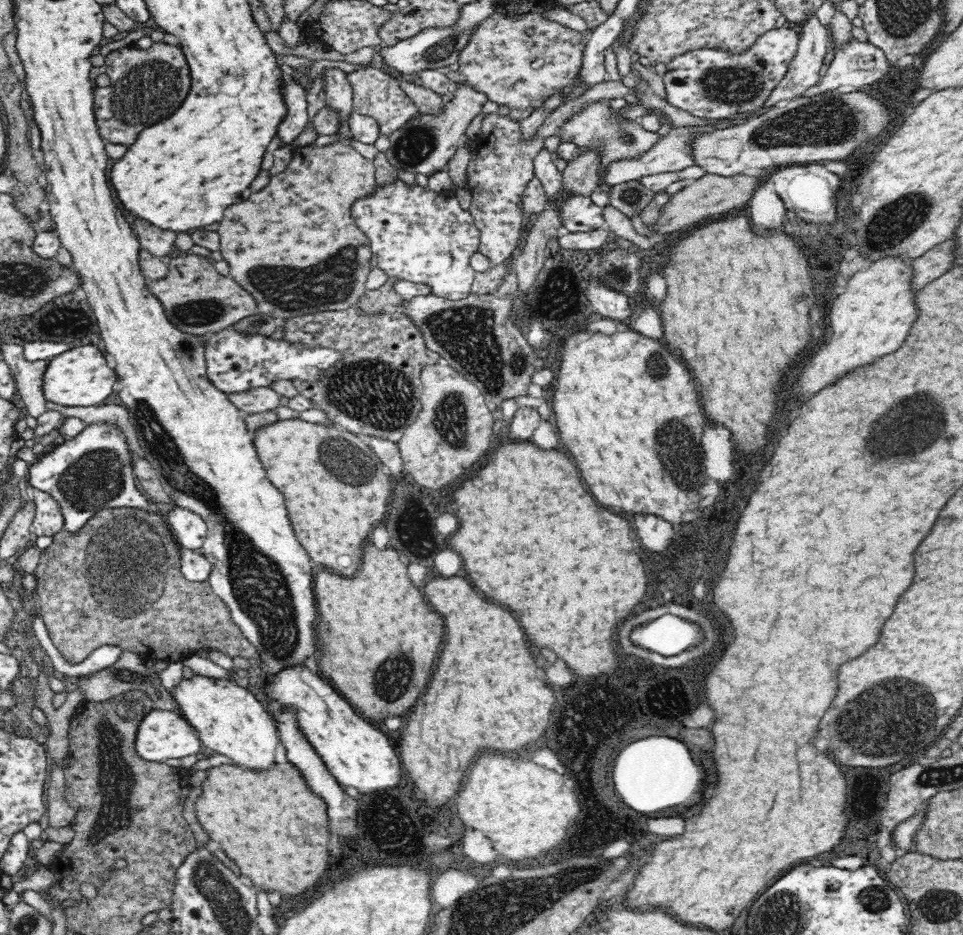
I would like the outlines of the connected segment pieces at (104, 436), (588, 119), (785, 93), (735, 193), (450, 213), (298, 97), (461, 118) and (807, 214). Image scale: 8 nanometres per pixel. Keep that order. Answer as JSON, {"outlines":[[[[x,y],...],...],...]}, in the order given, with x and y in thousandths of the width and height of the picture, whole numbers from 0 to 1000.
{"outlines":[[[[110,452],[90,455],[81,465],[69,467],[54,481],[44,484],[29,498],[29,524],[39,523],[56,532],[67,554],[65,566],[79,570],[106,543],[148,543],[164,547],[139,519],[137,491],[131,467],[123,456]]],[[[622,109],[611,111],[602,122],[598,122],[594,128],[582,134],[578,143],[586,152],[596,152],[602,158],[614,156],[622,160],[625,166],[625,181],[631,178],[636,171],[646,171],[646,169],[656,169],[667,163],[671,163],[683,152],[687,145],[682,141],[673,141],[665,136],[664,130],[651,129],[637,118],[632,112],[625,113]]],[[[843,13],[835,24],[829,26],[829,36],[830,45],[828,50],[828,58],[825,60],[825,63],[821,65],[821,68],[818,73],[817,79],[813,86],[810,86],[810,90],[806,93],[799,103],[798,109],[795,112],[811,112],[816,110],[821,106],[826,106],[831,103],[835,96],[849,91],[852,83],[852,73],[854,66],[856,66],[856,61],[858,60],[858,53],[860,53],[860,48],[863,47],[863,44],[860,43],[860,28],[856,28],[852,20],[848,18],[847,13]]],[[[733,186],[724,193],[715,195],[711,201],[697,209],[697,212],[685,220],[683,225],[683,233],[675,240],[671,240],[673,245],[678,249],[687,252],[706,246],[706,244],[714,244],[719,240],[727,240],[735,233],[744,233],[746,229],[754,229],[760,227],[764,222],[776,220],[777,214],[781,212],[783,203],[790,197],[791,189],[767,188],[760,189],[741,188]]],[[[413,190],[400,199],[391,197],[388,205],[368,214],[363,218],[363,230],[370,243],[384,256],[384,268],[390,276],[391,286],[403,297],[444,305],[447,316],[460,320],[480,321],[488,317],[488,308],[495,292],[488,283],[488,276],[497,270],[498,247],[489,227],[478,221],[470,204],[453,205],[445,200],[435,199],[432,194],[425,198]]],[[[307,87],[301,88],[297,91],[297,95],[294,96],[294,102],[297,103],[297,114],[299,120],[297,128],[290,133],[289,136],[289,154],[288,158],[295,156],[304,156],[303,152],[314,143],[318,138],[318,132],[321,130],[319,122],[319,103],[312,90]]],[[[484,89],[470,90],[469,105],[451,123],[436,121],[404,143],[406,155],[400,163],[405,175],[409,180],[418,180],[422,184],[447,187],[450,183],[463,180],[465,171],[474,163],[474,158],[483,147],[490,128],[501,121],[506,109],[506,101],[498,98]]],[[[850,174],[820,175],[802,181],[796,188],[803,194],[817,225],[825,225],[828,231],[839,235],[841,240],[845,237],[860,241],[868,237],[868,205],[872,203],[873,193],[868,186],[858,182],[858,179]]]]}

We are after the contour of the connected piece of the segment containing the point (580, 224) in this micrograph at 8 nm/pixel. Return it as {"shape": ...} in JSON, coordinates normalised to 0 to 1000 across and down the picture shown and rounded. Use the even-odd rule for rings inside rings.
{"shape":[[[592,209],[580,216],[585,242],[591,248],[613,248],[629,243],[625,222],[615,217],[613,211]]]}

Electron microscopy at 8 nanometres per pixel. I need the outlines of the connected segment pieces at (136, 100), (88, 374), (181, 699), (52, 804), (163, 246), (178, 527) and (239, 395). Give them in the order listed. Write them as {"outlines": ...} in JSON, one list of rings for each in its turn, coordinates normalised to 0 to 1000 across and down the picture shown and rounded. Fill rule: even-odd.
{"outlines":[[[[170,44],[158,45],[153,53],[140,47],[118,53],[109,61],[108,67],[104,73],[96,73],[92,83],[98,90],[98,123],[102,141],[106,150],[116,154],[139,154],[151,137],[179,124],[197,97],[197,73],[190,55]],[[104,79],[114,82],[114,91],[110,94],[99,91]]],[[[98,369],[71,373],[52,384],[44,403],[44,420],[48,430],[64,434],[98,434],[116,421],[120,399],[110,388],[109,381]]],[[[199,721],[197,725],[189,723],[187,729],[175,738],[187,766],[197,773],[216,802],[237,809],[241,817],[264,824],[276,824],[285,817],[290,783],[266,744],[254,735],[236,724],[225,726]]],[[[55,815],[52,821],[50,834],[50,886],[71,884],[73,877],[77,875],[77,866],[69,857],[66,847],[67,824],[59,815]]],[[[137,229],[137,244],[145,258],[146,265],[157,270],[160,274],[171,277],[181,265],[184,248],[170,246],[153,239]]],[[[185,540],[171,543],[175,561],[191,586],[206,590],[215,573],[215,561],[202,548]]],[[[264,413],[253,419],[241,419],[236,425],[253,442],[274,441],[291,434],[291,424],[280,413]]]]}

